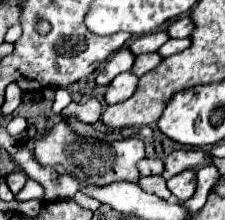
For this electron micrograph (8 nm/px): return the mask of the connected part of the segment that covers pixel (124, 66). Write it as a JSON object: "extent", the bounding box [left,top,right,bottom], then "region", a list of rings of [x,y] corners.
{"extent":[95,48,135,86],"region":[[[121,48],[119,52],[115,52],[107,62],[105,66],[97,72],[95,76],[95,84],[97,86],[107,86],[115,76],[123,74],[123,72],[129,72],[131,66],[135,62],[135,56],[127,50],[127,48]]]}

